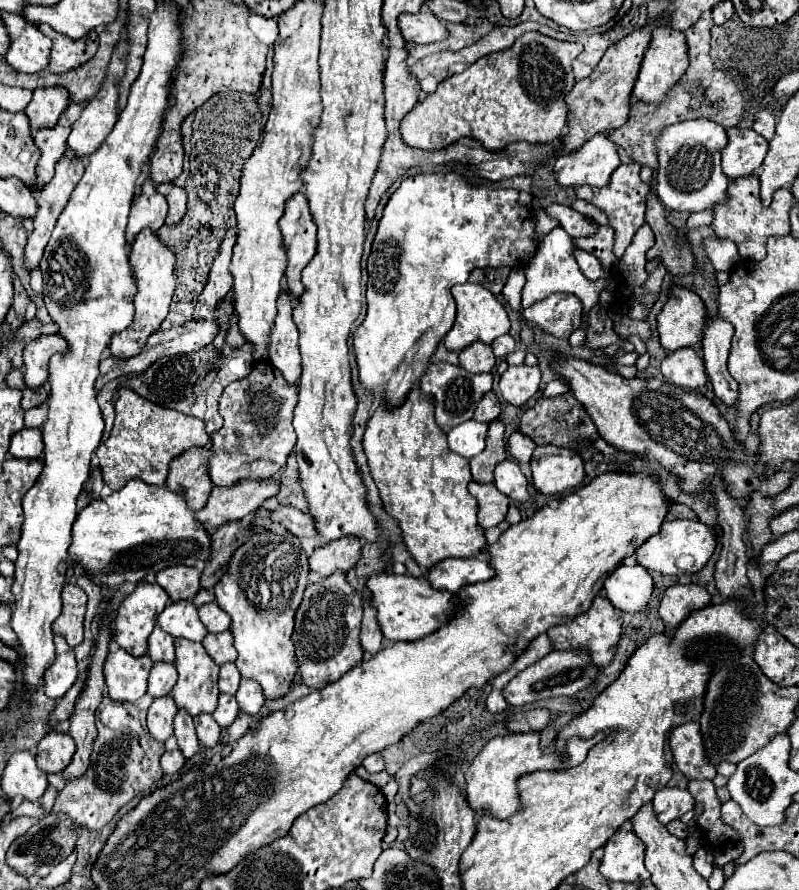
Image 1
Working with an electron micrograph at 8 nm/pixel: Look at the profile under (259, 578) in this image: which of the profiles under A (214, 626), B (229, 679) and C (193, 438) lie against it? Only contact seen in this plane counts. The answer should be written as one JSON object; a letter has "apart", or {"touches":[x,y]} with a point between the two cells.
{"A":{"touches":[224,611]},"B":{"touches":[240,675]},"C":"apart"}

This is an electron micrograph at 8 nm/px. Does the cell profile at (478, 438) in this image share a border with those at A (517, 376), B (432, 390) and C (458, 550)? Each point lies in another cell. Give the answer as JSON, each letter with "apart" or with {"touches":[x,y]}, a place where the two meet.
{"A":"apart","B":{"touches":[458,424]},"C":{"touches":[452,452]}}

